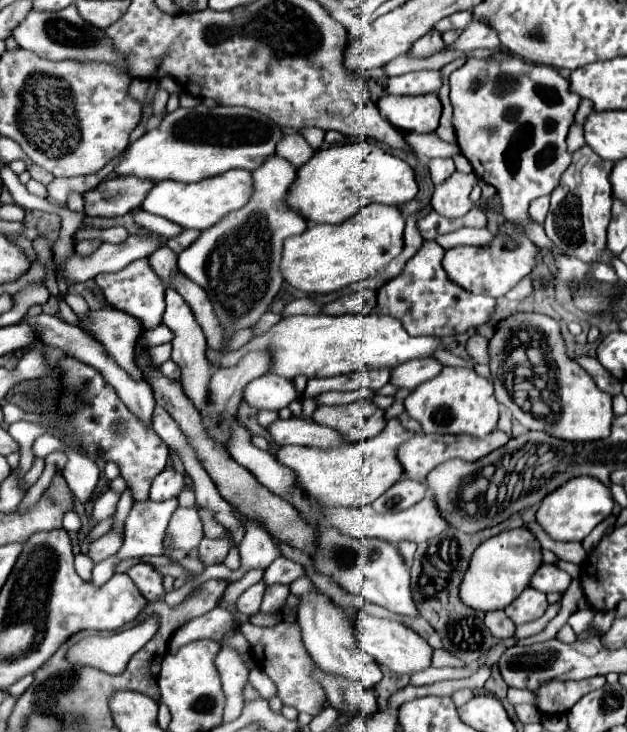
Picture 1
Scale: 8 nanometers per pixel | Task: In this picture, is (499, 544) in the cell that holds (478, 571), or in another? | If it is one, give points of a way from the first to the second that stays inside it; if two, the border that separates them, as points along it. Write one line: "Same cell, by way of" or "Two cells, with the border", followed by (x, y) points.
Same cell, by way of (487, 557)

